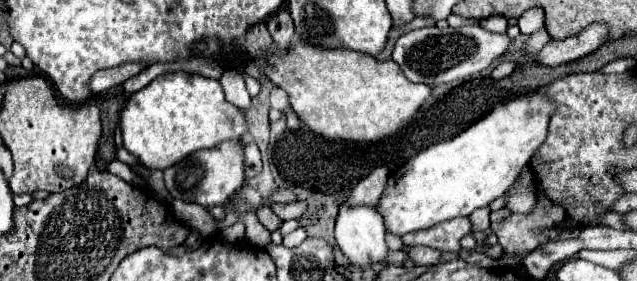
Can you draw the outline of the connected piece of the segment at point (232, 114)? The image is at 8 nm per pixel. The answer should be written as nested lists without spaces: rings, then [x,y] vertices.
[[[185,72],[165,74],[129,96],[121,112],[123,148],[149,170],[165,170],[197,150],[217,148],[221,142],[241,142],[247,134],[243,112],[225,100],[217,80]]]

